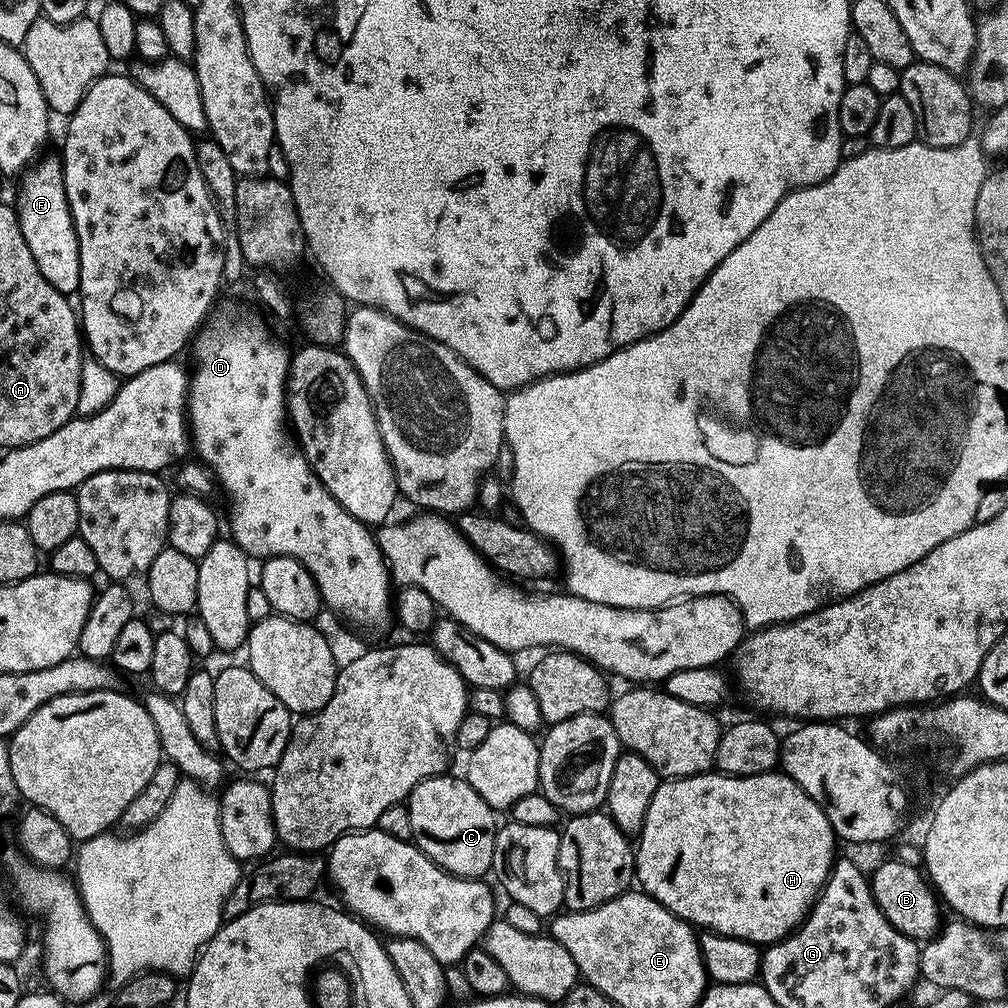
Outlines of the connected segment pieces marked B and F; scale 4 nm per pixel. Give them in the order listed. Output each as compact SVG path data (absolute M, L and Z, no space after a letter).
M899 858L884 860L870 872L870 883L882 914L888 919L890 926L897 928L903 936L909 936L917 942L927 942L940 931L942 904L920 868L914 868Z
M41 155L19 177L20 189L16 192L14 207L18 214L18 222L22 226L22 238L26 238L26 246L30 246L30 254L34 254L38 270L42 270L42 278L46 278L46 282L50 282L54 290L71 297L80 291L78 234L74 230L66 198L64 161L59 155L48 155Z

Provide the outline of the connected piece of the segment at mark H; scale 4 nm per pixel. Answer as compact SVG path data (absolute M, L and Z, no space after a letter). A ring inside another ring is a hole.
M713 770L698 776L665 779L650 802L650 810L646 810L646 818L644 825L640 827L638 839L640 839L640 844L638 840L634 848L636 857L634 876L638 884L640 880L639 887L643 891L653 896L664 908L669 908L675 916L681 916L683 920L688 921L697 929L718 932L722 936L733 936L739 940L749 940L757 946L775 944L785 936L791 936L799 928L801 922L807 918L813 904L816 903L816 897L823 890L824 883L828 881L828 875L838 856L836 853L838 837L832 831L830 822L818 806L818 802L814 802L814 798L810 798L806 790L798 786L798 782L794 782L780 770L753 776L725 776Z

